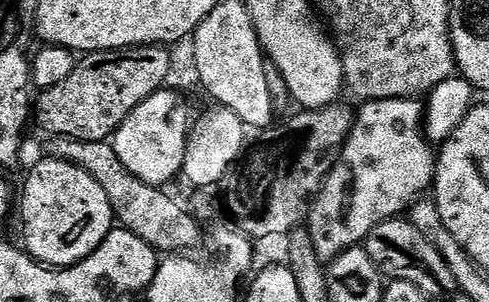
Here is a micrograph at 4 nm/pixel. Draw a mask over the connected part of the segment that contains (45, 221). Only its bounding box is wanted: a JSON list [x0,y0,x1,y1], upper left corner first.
[21,155,115,267]

